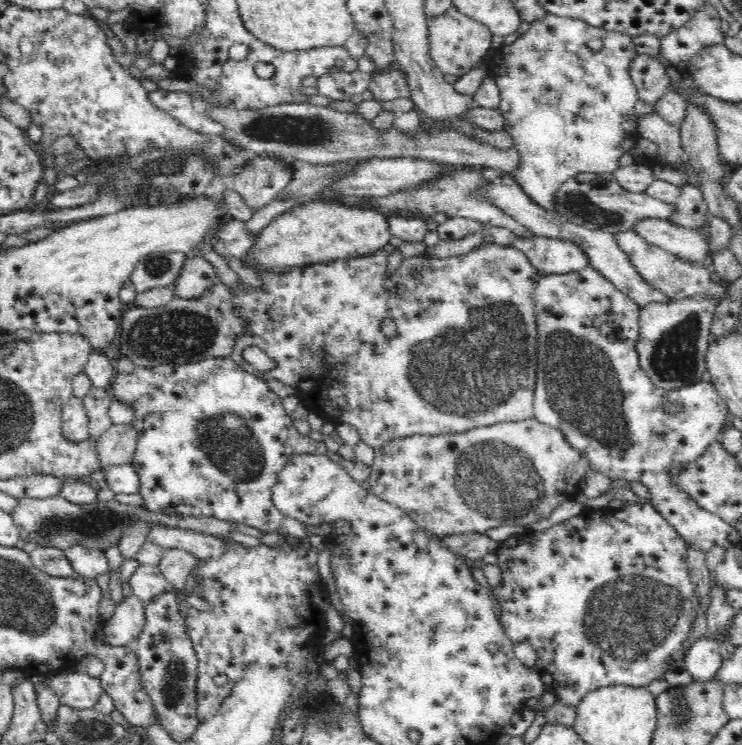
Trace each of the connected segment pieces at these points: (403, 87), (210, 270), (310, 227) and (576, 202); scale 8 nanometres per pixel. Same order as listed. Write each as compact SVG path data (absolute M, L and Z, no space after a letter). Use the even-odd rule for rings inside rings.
M392 69L375 71L370 79L368 89L376 101L396 100L396 98L411 98L402 70Z
M198 254L188 256L173 289L179 299L192 300L210 292L219 282L214 266Z
M314 200L310 204L294 206L264 226L241 262L262 275L281 275L293 268L374 254L388 245L392 237L384 213L346 203L328 204Z
M580 172L563 182L554 196L554 210L569 221L590 228L599 228L610 234L631 230L632 226L636 226L646 218L668 221L670 216L674 216L674 212L678 212L676 203L665 203L662 199L654 198L645 192L630 192L616 181L612 173L608 172L600 174Z

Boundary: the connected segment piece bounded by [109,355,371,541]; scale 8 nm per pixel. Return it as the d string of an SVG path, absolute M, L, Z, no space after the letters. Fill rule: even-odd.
M231 355L218 358L207 358L200 362L189 362L186 364L157 364L153 367L138 366L136 365L134 370L130 374L124 372L116 372L114 379L111 381L111 387L109 389L110 395L113 399L116 399L122 404L127 404L133 412L133 417L130 422L131 427L136 431L138 435L138 442L135 453L133 454L132 464L140 477L140 490L144 505L154 512L165 512L175 515L194 515L194 516L208 516L214 517L223 521L230 521L232 523L242 523L246 526L252 526L260 532L277 532L283 537L289 537L296 540L310 538L316 534L322 534L322 536L334 536L339 534L346 534L350 532L350 523L344 520L336 520L334 522L324 523L322 526L314 527L308 526L298 522L294 518L285 517L274 504L272 489L278 482L280 471L284 468L284 465L288 462L289 458L294 455L300 455L304 453L312 455L327 455L334 462L346 469L346 472L358 483L368 480L371 475L371 467L360 461L352 462L352 460L344 459L340 453L328 451L328 448L324 444L324 441L316 442L308 435L303 435L294 426L294 419L290 417L290 413L286 412L282 405L282 398L278 394L270 390L268 382L262 378L254 376L251 372L246 372Z

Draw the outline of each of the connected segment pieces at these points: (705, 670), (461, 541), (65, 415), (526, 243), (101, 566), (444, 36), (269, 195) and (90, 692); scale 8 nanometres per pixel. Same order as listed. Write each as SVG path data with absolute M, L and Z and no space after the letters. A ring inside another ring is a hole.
M709 636L700 638L690 648L685 659L685 670L698 681L706 681L713 678L714 673L721 667L722 656L719 652L719 640Z
M478 532L454 534L454 536L446 536L443 540L452 549L452 552L460 555L466 561L482 559L486 554L495 552L499 545L498 541Z
M72 395L63 406L61 414L62 436L74 445L90 438L88 430L88 415L82 399Z
M516 236L511 248L523 252L540 272L566 274L588 265L586 255L573 243L542 236Z
M76 544L76 546L68 548L65 553L70 559L73 572L85 578L96 578L110 572L105 553L102 551L88 550L88 548Z
M452 6L444 14L428 18L428 30L429 53L434 63L444 74L455 74L458 77L474 67L481 66L480 62L484 62L484 56L491 48L491 38L494 35L484 24L460 14Z
M253 155L249 166L232 180L232 188L238 191L252 212L268 206L291 182L292 175L286 171L281 160Z
M70 670L66 673L47 676L49 687L61 704L70 708L86 710L92 708L105 692L99 678Z

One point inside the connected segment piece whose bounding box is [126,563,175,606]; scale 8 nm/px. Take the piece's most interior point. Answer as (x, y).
(147, 582)

